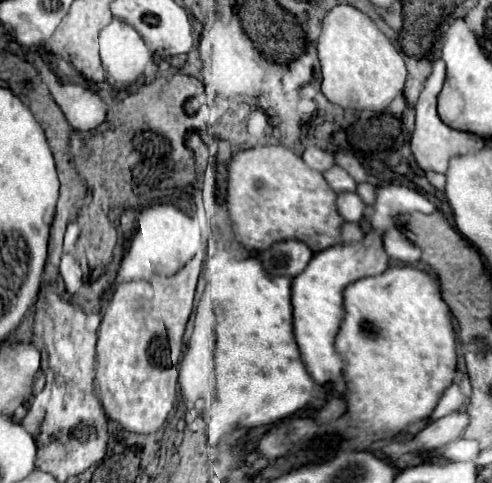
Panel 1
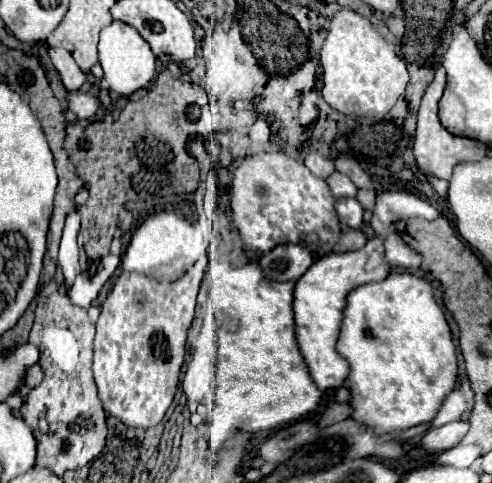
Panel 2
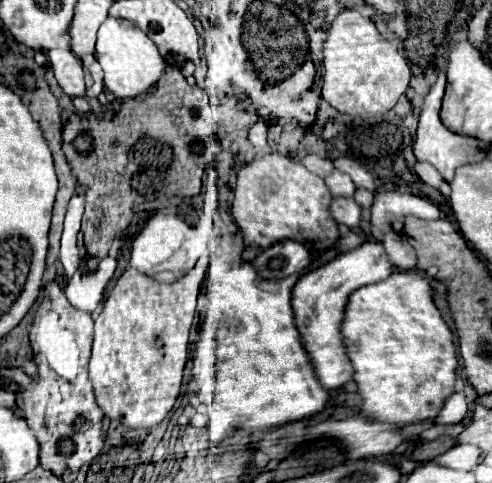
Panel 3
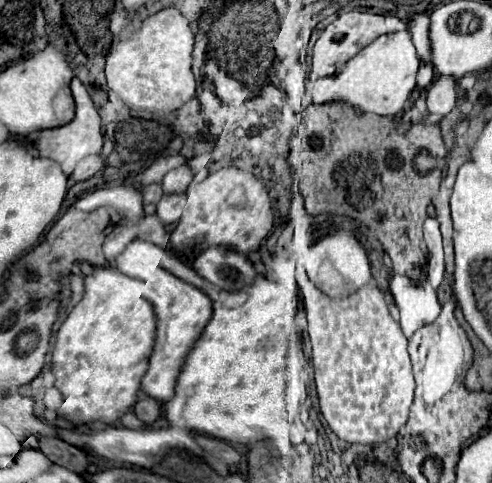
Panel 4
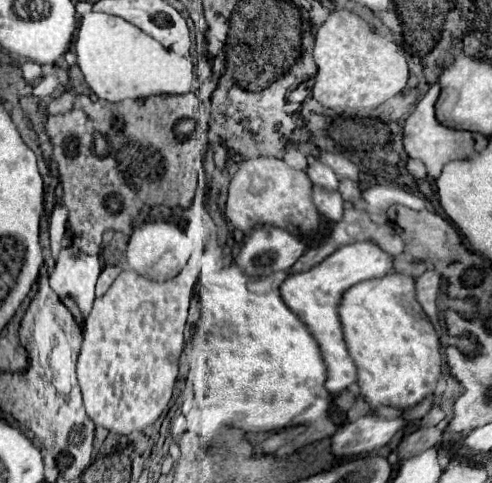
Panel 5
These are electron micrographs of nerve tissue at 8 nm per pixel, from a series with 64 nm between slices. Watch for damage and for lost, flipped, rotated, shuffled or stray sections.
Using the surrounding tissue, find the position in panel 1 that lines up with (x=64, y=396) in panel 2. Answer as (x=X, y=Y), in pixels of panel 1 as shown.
(x=65, y=402)

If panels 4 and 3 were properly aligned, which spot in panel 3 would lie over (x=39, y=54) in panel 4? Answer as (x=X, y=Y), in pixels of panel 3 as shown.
(x=481, y=62)

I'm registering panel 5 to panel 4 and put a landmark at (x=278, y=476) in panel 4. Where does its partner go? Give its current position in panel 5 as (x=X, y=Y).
(x=212, y=463)

